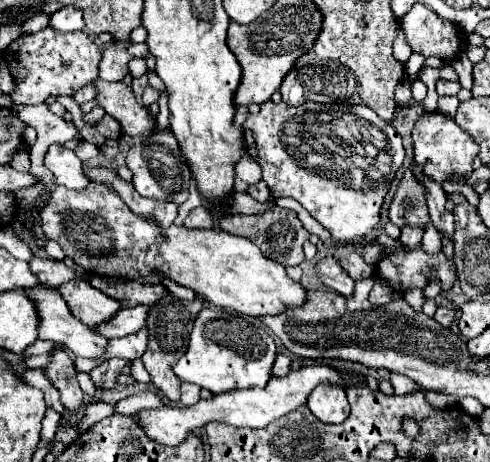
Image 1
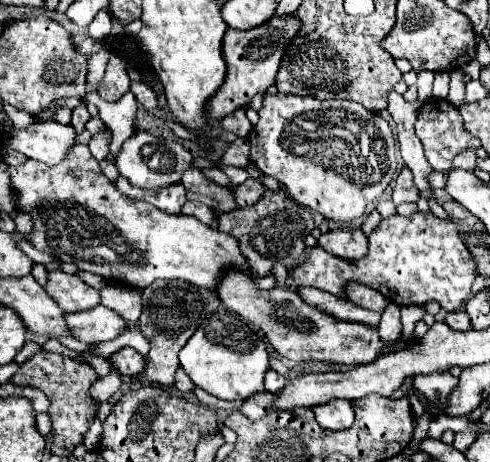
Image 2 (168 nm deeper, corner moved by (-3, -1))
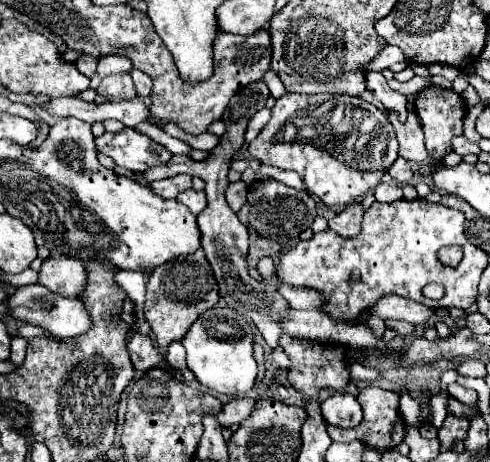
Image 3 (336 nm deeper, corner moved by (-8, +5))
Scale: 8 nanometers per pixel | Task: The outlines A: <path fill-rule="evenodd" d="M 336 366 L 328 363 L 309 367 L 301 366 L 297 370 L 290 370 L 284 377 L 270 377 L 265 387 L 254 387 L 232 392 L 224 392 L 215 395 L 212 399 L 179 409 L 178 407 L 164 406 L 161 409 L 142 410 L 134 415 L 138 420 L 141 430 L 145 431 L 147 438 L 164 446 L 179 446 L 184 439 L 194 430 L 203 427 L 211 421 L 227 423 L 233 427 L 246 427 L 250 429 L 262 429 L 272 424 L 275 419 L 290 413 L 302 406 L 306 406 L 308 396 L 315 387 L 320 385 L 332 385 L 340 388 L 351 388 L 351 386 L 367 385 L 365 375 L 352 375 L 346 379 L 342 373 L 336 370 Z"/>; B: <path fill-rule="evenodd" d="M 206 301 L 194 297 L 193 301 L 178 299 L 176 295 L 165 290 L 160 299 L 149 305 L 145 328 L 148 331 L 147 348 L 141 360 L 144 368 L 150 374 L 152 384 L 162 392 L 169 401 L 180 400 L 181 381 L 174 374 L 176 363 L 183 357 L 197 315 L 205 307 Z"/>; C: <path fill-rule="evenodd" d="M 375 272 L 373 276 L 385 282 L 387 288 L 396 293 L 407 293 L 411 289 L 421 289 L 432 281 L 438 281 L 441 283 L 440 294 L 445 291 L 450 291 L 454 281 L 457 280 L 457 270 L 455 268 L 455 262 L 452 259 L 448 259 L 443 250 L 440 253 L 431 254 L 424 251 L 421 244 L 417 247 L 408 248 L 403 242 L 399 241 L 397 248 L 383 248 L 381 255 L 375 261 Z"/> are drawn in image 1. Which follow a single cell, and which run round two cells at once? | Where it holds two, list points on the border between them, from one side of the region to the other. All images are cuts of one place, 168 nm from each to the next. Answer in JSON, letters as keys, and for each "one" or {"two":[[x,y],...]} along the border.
{"A":"one","B":"one","C":"one"}

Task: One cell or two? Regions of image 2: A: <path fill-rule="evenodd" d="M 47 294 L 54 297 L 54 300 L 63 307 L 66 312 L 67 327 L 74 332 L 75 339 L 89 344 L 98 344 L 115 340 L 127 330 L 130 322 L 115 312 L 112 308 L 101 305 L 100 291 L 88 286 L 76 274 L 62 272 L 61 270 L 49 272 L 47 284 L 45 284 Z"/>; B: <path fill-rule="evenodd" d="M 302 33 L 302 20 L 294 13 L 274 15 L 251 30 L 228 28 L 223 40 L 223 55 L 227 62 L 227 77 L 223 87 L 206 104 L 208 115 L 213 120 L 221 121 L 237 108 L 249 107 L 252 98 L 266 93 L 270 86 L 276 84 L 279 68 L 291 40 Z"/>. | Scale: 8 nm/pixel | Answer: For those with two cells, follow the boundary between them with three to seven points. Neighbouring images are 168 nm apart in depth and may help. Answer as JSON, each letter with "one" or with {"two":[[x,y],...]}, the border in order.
{"A":{"two":[[100,304],[82,311],[66,313]]},"B":"one"}

